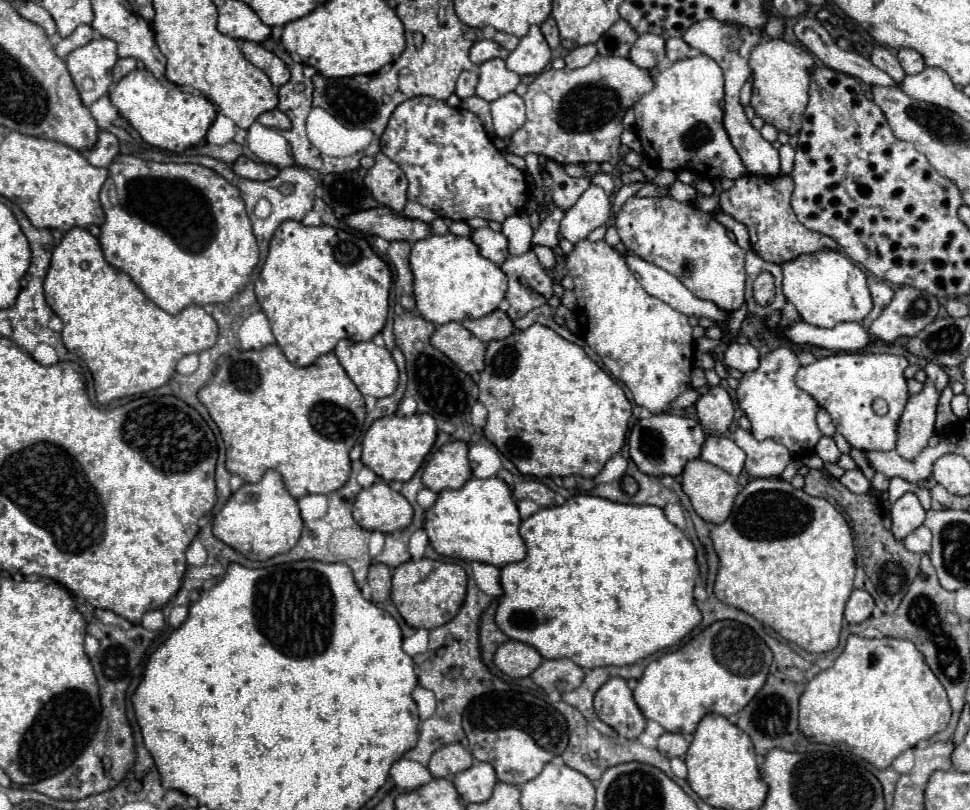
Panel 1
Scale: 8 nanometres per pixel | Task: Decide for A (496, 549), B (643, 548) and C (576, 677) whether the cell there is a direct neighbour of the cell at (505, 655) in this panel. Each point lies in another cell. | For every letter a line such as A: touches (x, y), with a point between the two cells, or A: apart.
A: apart
B: touches (528, 644)
C: touches (536, 668)

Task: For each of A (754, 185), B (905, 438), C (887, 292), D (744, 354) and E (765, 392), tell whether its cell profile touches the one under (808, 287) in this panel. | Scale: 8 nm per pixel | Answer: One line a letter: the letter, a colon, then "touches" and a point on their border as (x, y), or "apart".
A: touches (809, 253)
B: apart
C: touches (871, 300)
D: apart
E: apart

